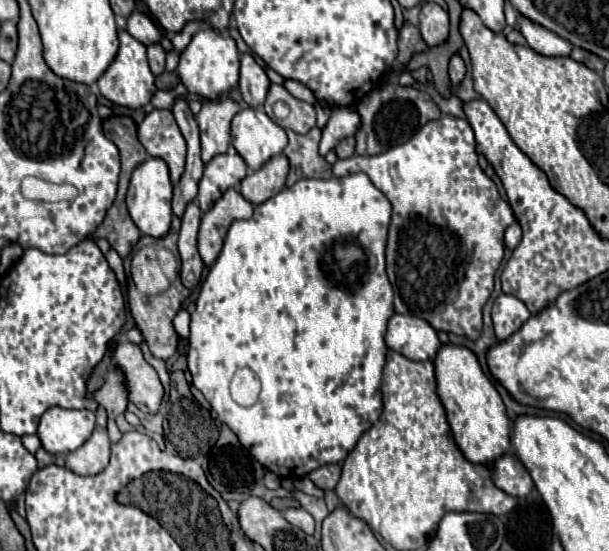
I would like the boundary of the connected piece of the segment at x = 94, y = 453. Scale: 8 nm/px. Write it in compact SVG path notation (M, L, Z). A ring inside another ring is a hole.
M100 407L96 411L96 429L92 437L80 449L66 455L66 467L76 475L96 475L108 465L110 441L106 433L106 421L106 411Z

